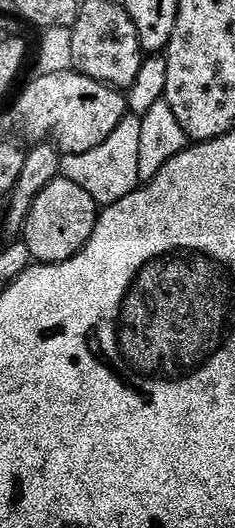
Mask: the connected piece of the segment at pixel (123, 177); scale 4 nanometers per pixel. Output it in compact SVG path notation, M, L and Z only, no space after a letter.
M128 114L108 140L88 153L66 155L60 160L62 178L71 180L81 189L85 189L95 203L104 207L123 200L138 188L138 148L141 145L141 117Z

